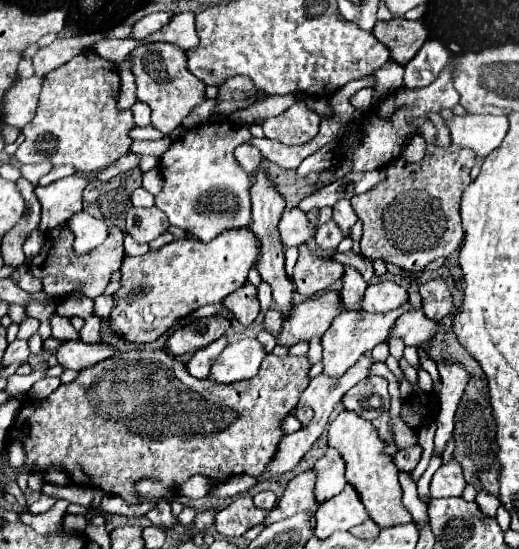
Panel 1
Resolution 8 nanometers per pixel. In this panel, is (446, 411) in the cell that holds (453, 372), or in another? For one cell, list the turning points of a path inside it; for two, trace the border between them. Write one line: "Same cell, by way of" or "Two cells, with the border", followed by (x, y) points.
Same cell, by way of (447, 391)

